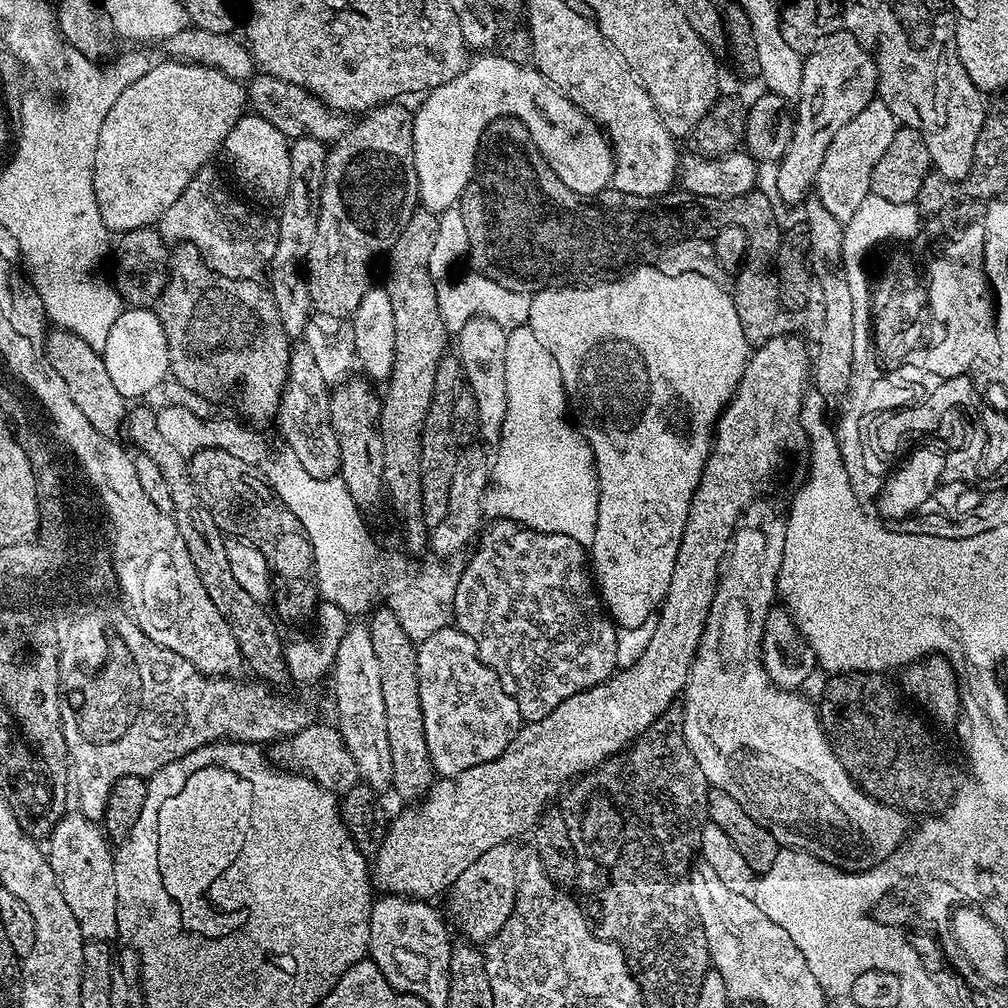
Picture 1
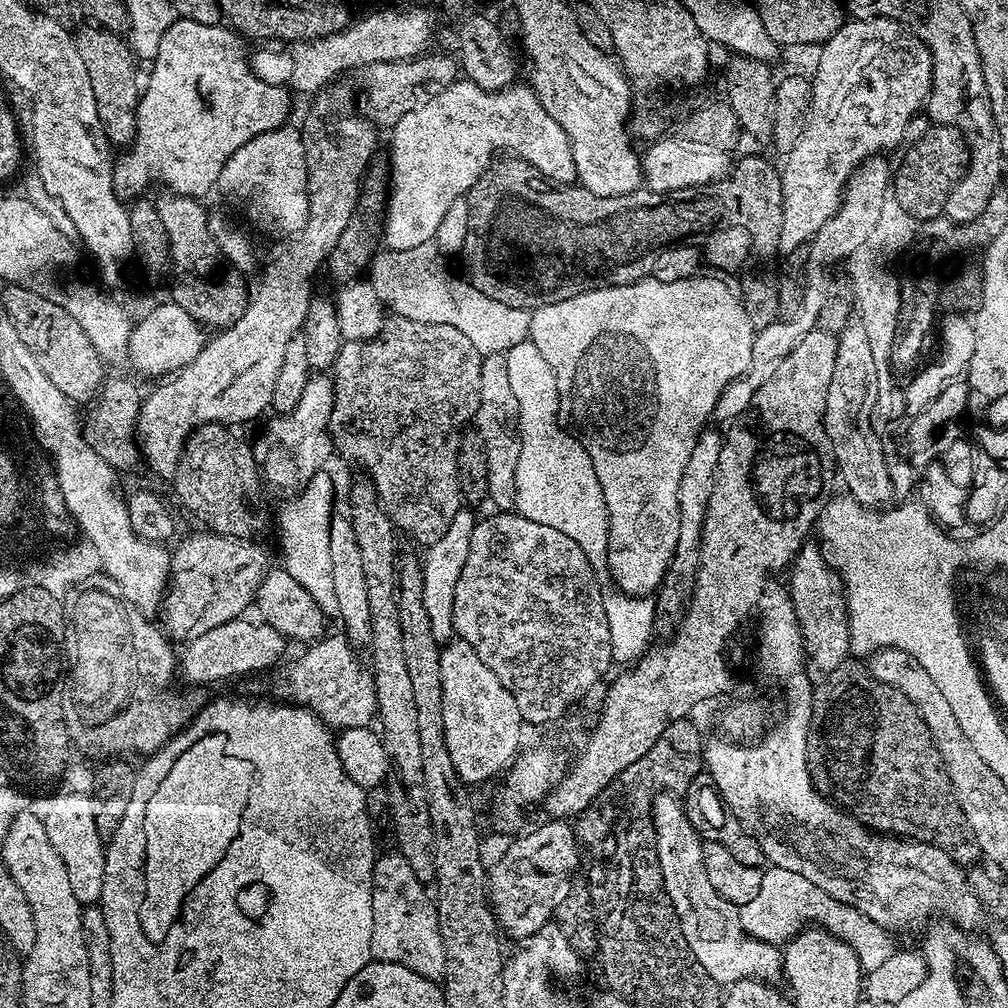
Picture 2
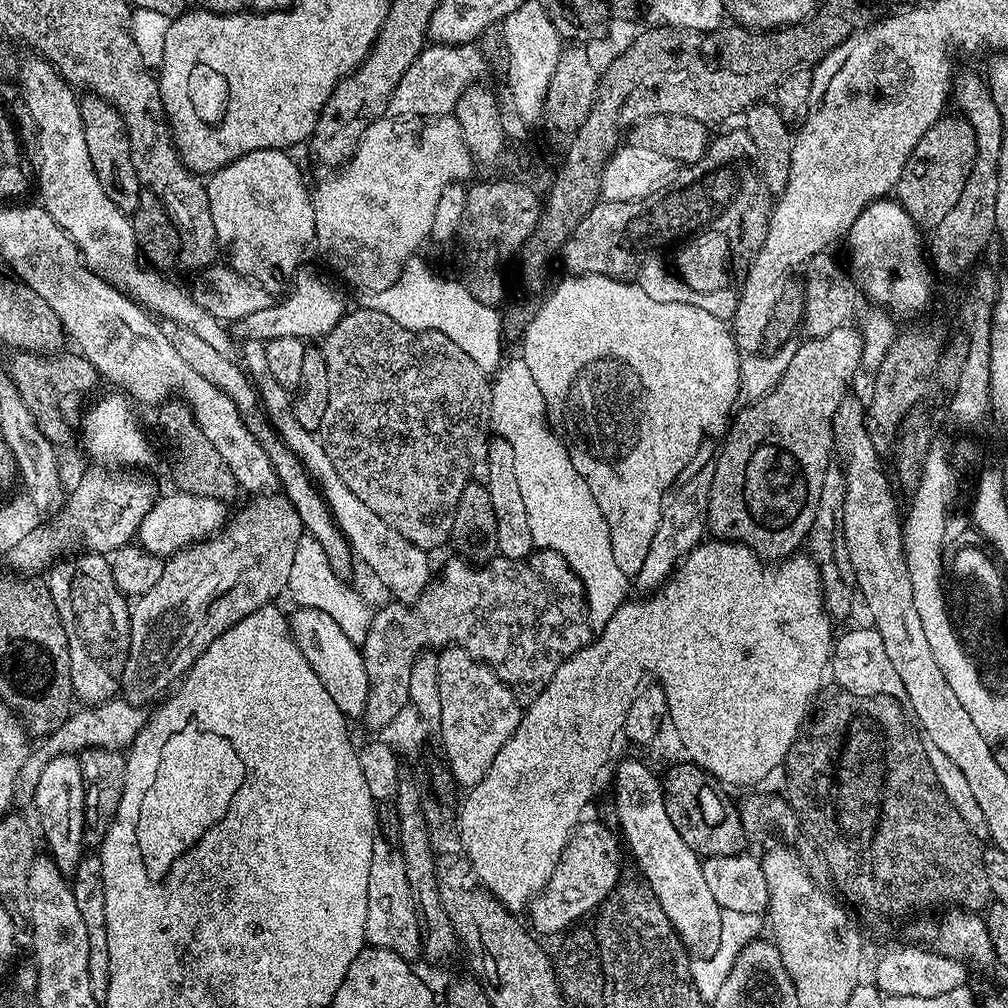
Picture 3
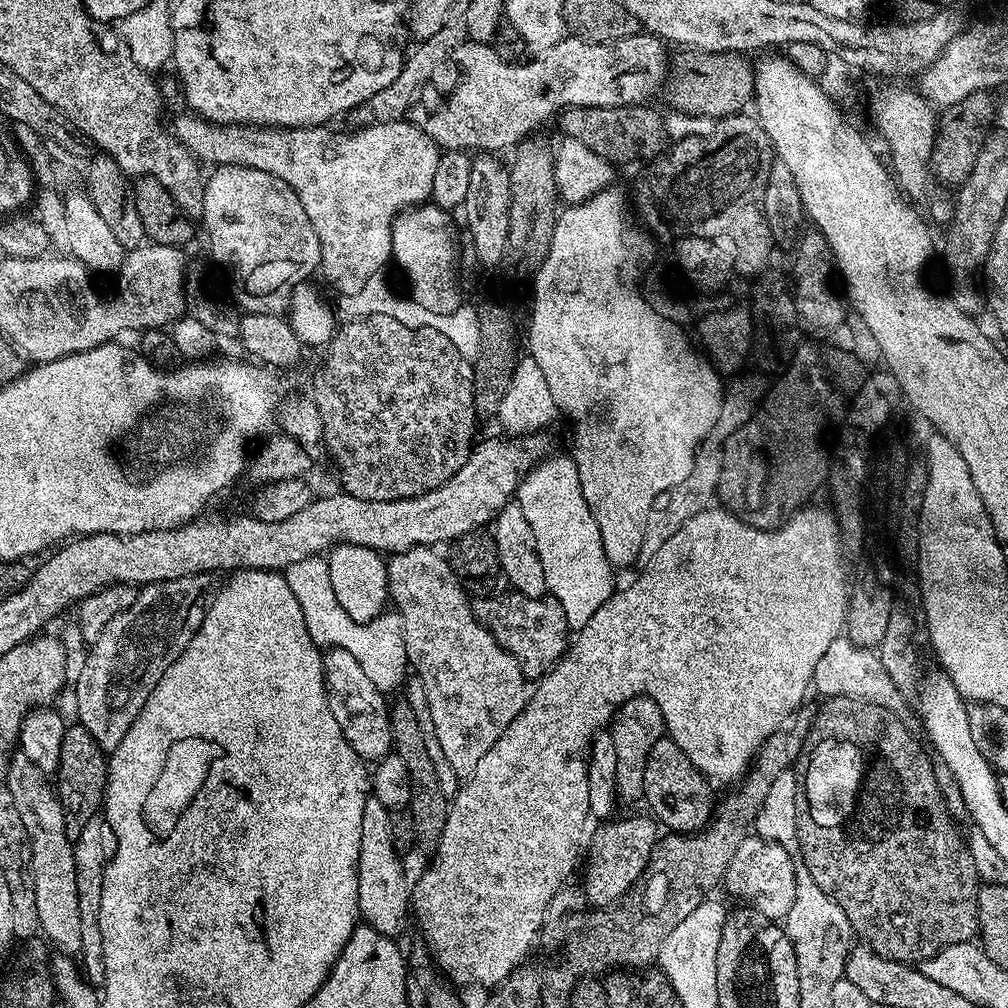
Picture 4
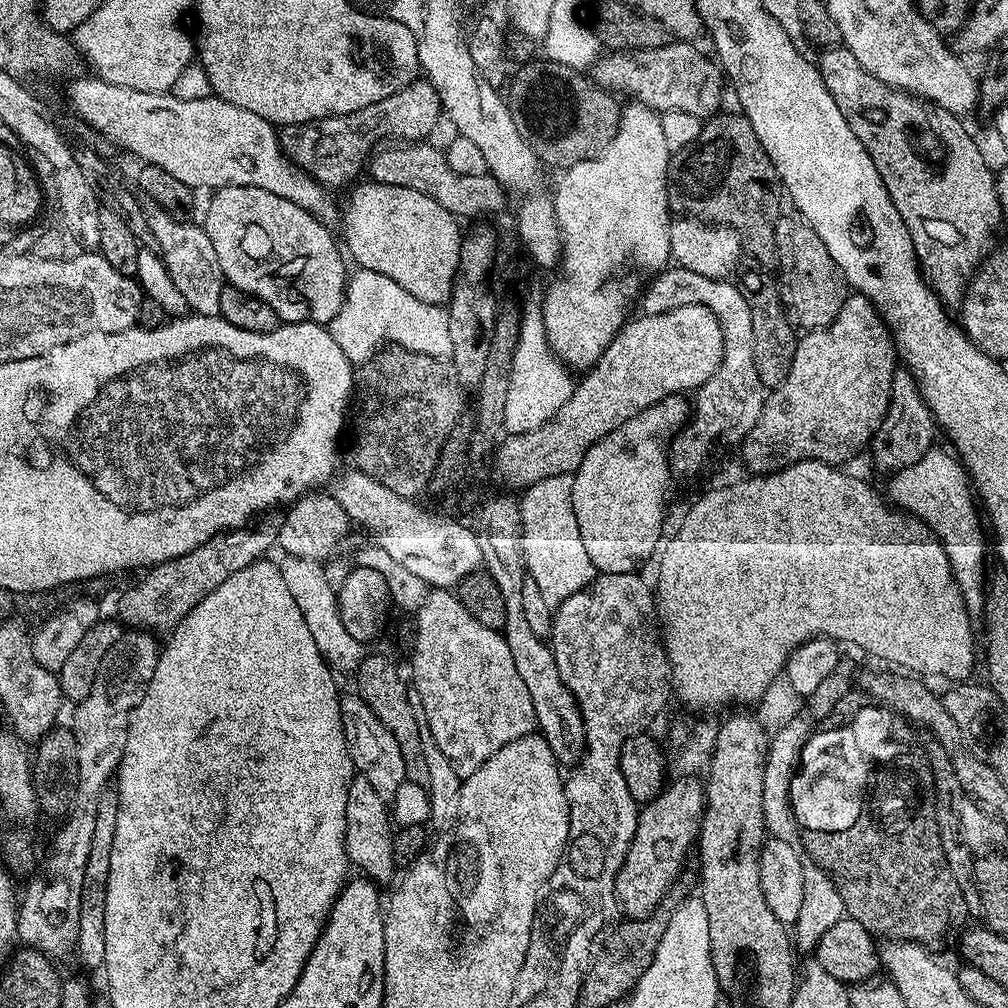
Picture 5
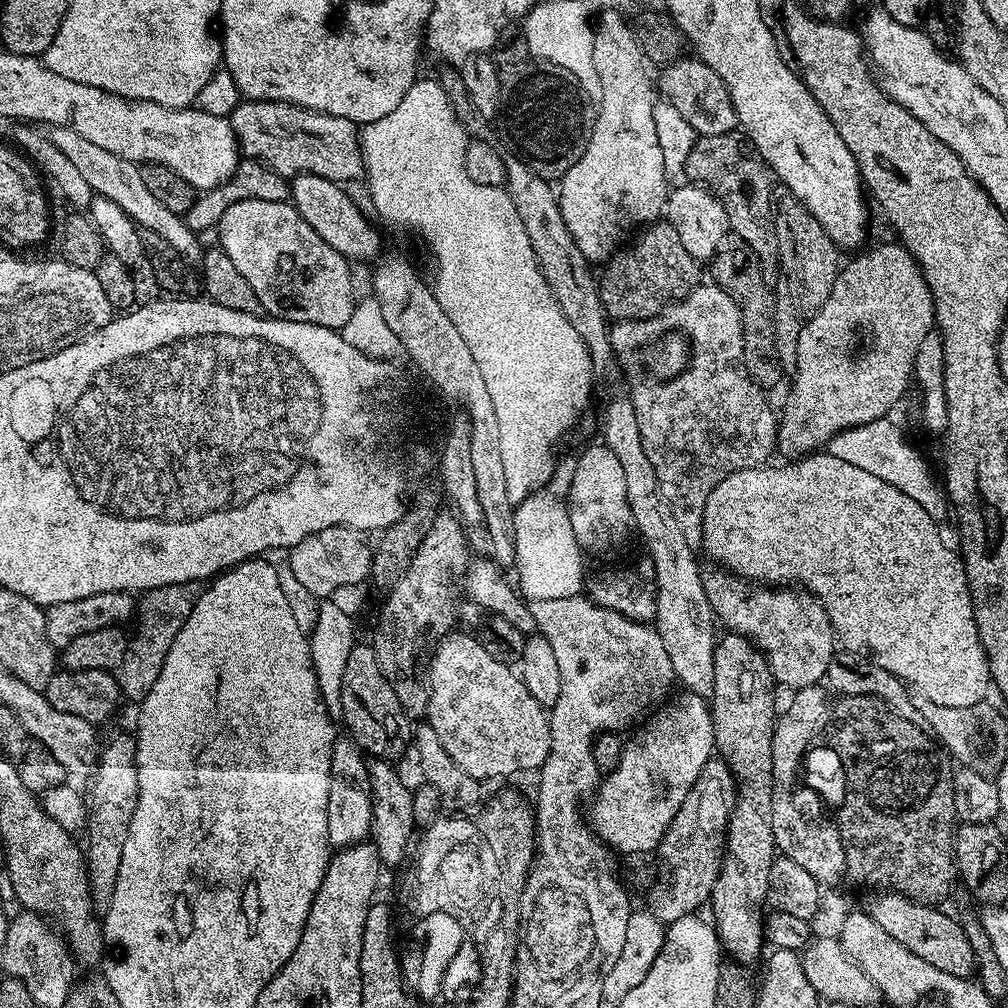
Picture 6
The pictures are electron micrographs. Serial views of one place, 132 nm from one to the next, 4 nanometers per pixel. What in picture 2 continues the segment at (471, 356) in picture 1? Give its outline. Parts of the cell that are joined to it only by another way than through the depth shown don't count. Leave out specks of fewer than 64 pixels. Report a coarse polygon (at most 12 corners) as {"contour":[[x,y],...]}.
{"contour":[[500,354],[481,362],[474,430],[485,440],[487,499],[516,502],[518,398]]}

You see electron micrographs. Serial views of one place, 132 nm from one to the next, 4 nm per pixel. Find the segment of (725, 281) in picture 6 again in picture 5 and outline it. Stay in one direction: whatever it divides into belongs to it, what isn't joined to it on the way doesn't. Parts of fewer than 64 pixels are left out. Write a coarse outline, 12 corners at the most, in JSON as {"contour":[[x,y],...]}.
{"contour":[[739,273],[765,389],[789,376],[798,332],[775,279]]}

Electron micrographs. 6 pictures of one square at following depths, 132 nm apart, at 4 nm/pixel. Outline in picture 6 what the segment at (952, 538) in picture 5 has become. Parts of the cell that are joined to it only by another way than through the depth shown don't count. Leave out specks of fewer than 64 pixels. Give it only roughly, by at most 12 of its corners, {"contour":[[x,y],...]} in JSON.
{"contour":[[892,418],[831,437],[832,455],[898,486],[926,514],[950,505]]}

